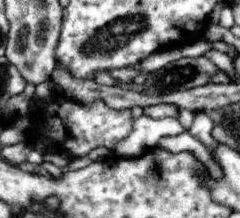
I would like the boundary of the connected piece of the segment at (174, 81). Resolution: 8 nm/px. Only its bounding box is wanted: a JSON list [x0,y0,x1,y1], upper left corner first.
[144,57,218,95]

